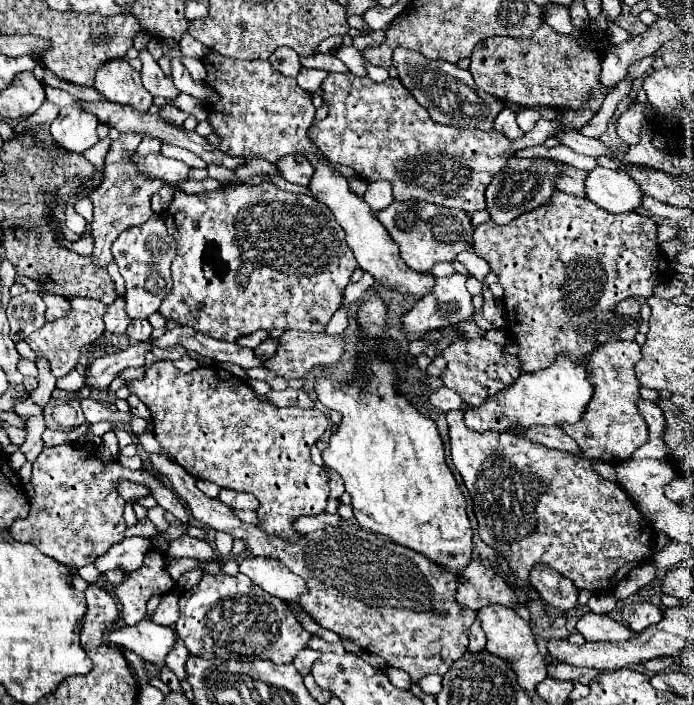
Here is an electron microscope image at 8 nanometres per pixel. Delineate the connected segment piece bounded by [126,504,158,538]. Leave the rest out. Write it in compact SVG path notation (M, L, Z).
M134 504L134 512L136 512L136 518L138 518L138 524L128 528L126 530L126 536L142 536L142 538L154 538L158 534L156 526L148 520L146 516L146 508L142 504Z

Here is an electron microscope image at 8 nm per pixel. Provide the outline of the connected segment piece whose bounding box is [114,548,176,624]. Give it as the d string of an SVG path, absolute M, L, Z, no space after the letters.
M150 548L142 568L124 574L122 584L114 586L116 598L122 604L122 618L126 624L136 624L146 618L146 602L152 596L168 594L176 586L176 580L168 574L164 564L164 552Z

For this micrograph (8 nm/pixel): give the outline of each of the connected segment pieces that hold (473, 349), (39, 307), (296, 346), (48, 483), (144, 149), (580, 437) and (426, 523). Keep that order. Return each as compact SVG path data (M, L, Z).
M484 338L478 340L456 340L450 344L442 356L448 362L448 368L442 374L442 380L448 388L458 392L464 402L472 406L482 406L490 396L494 396L498 390L514 382L514 374L520 374L520 364L516 354L504 354L502 344L488 342Z
M26 292L16 296L8 304L8 322L10 322L10 338L14 342L24 340L30 332L42 328L46 324L46 304L38 292Z
M288 330L280 336L276 356L266 360L266 368L282 378L300 378L320 364L336 364L344 354L344 334L314 334Z
M60 444L54 448L44 448L32 468L32 486L36 496L30 500L30 514L24 520L16 520L10 530L20 542L30 542L38 546L46 556L72 566L72 584L76 590L84 592L89 584L80 577L78 568L92 564L98 556L104 556L114 544L124 540L124 500L118 496L118 480L134 480L150 488L154 500L174 514L178 520L186 522L186 508L166 488L154 474L146 470L128 470L118 460L102 462L96 452L82 452L74 444Z
M148 136L143 137L142 142L139 144L138 148L135 150L136 156L146 156L146 154L152 152L159 152L162 143L159 139L151 138Z
M634 340L606 342L598 346L588 358L594 380L594 394L586 406L586 412L582 414L582 420L578 424L560 424L560 430L576 440L586 458L620 464L648 440L648 426L636 408L636 400L640 398L640 382L634 374L634 364L642 358L642 350Z
M372 294L364 298L366 302L358 308L358 322L362 326L364 344L360 348L362 366L358 380L354 384L340 384L330 378L318 378L316 380L316 394L318 400L342 414L342 422L338 430L332 434L328 448L324 450L324 466L332 468L340 474L344 480L346 492L352 496L354 506L354 518L364 530L382 534L390 538L396 544L404 544L406 548L426 556L428 560L436 562L438 566L446 568L448 572L456 574L462 584L464 580L464 568L472 560L472 524L466 514L466 498L444 462L444 446L440 440L440 434L436 430L436 424L430 418L424 418L404 396L396 392L394 380L396 370L374 350L376 338L382 336L384 328L384 316L386 306L380 300L380 296Z

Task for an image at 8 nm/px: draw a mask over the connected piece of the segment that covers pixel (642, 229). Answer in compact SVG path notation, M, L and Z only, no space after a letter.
M560 190L554 192L550 204L524 212L510 224L500 226L486 220L476 226L474 250L490 264L490 270L500 278L504 288L508 334L520 344L518 356L522 360L522 372L548 368L560 352L572 358L588 356L596 348L592 340L594 330L590 328L594 318L600 322L614 322L612 308L618 302L630 296L650 298L654 288L670 272L670 262L658 246L658 226L650 216L638 212L606 212L590 198L568 196Z

